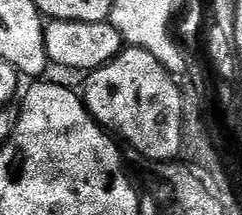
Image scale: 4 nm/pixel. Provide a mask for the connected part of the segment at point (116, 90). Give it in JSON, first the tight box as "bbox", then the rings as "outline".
{"bbox":[80,45,182,164],"outline":[[[127,45],[112,61],[89,71],[85,78],[86,87],[80,90],[80,97],[88,113],[103,130],[117,136],[123,143],[126,141],[132,149],[151,158],[154,164],[173,163],[177,159],[174,157],[182,154],[182,93],[175,75],[169,74],[164,64],[152,56],[152,52],[144,52],[139,46]]]}

